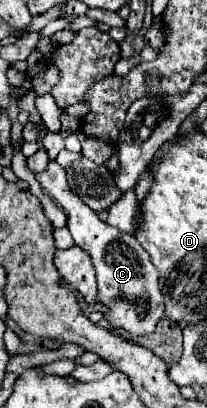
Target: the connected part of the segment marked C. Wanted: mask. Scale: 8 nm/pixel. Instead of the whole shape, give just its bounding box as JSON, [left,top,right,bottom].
[35,160,163,334]

